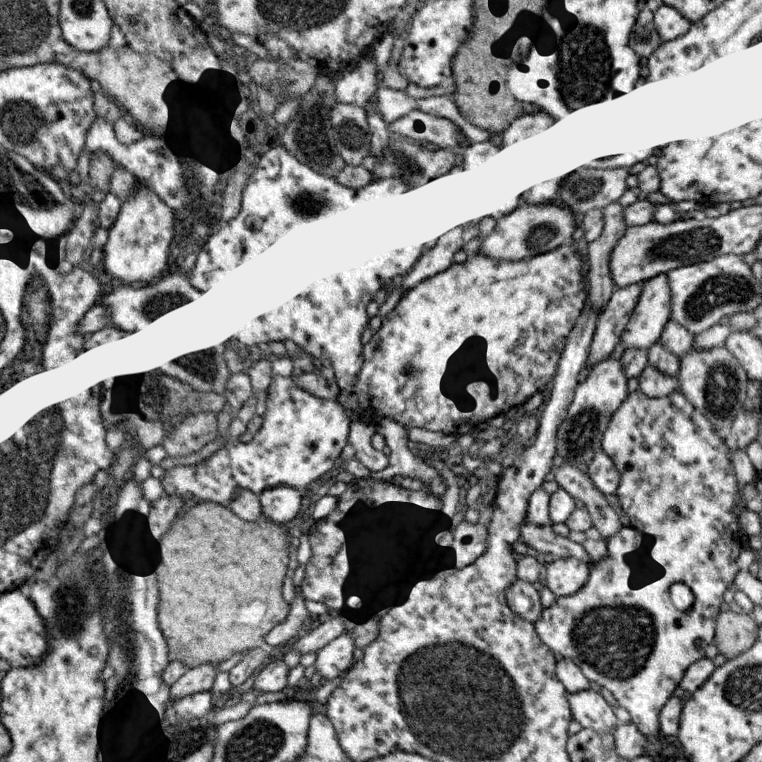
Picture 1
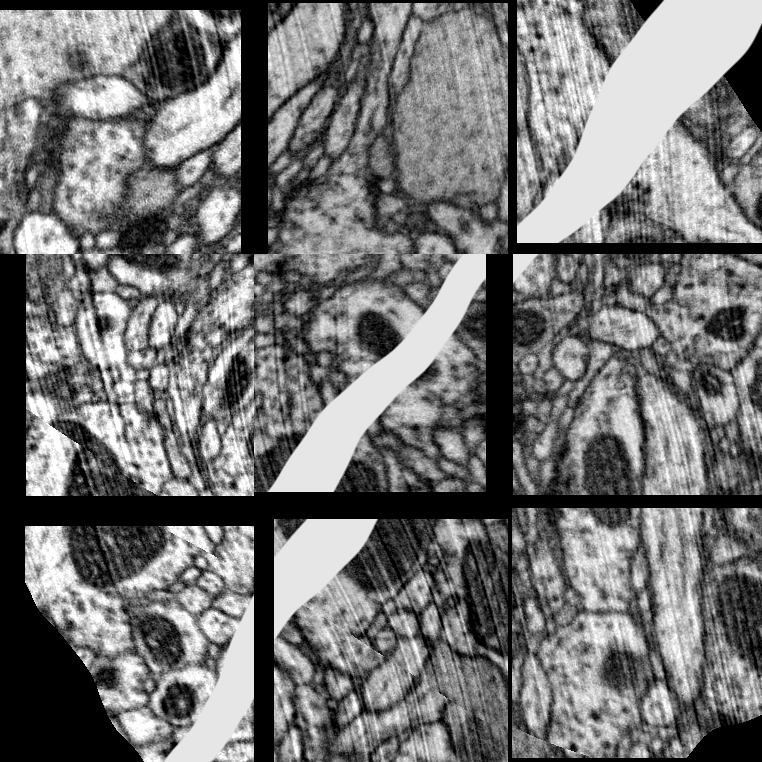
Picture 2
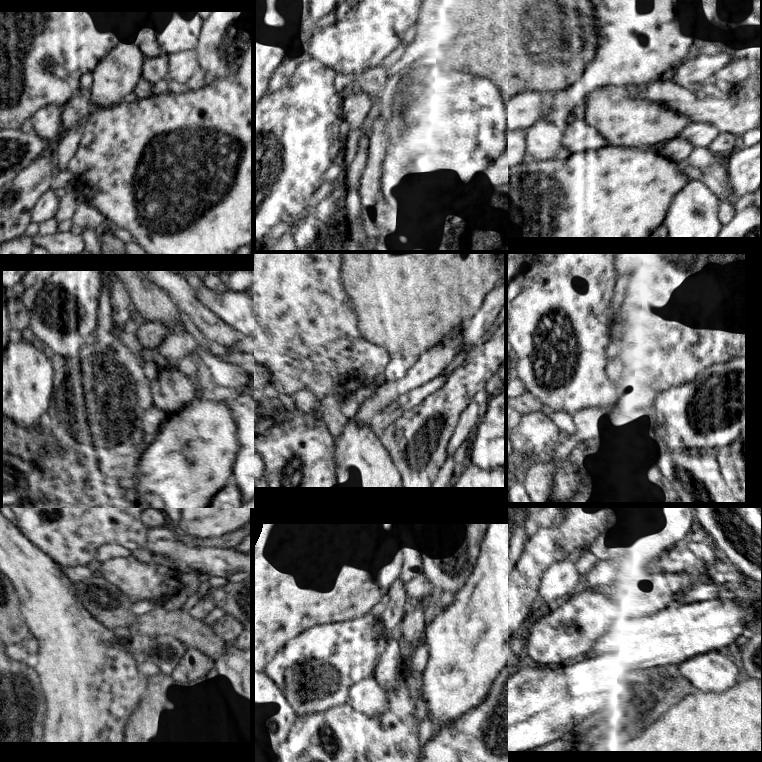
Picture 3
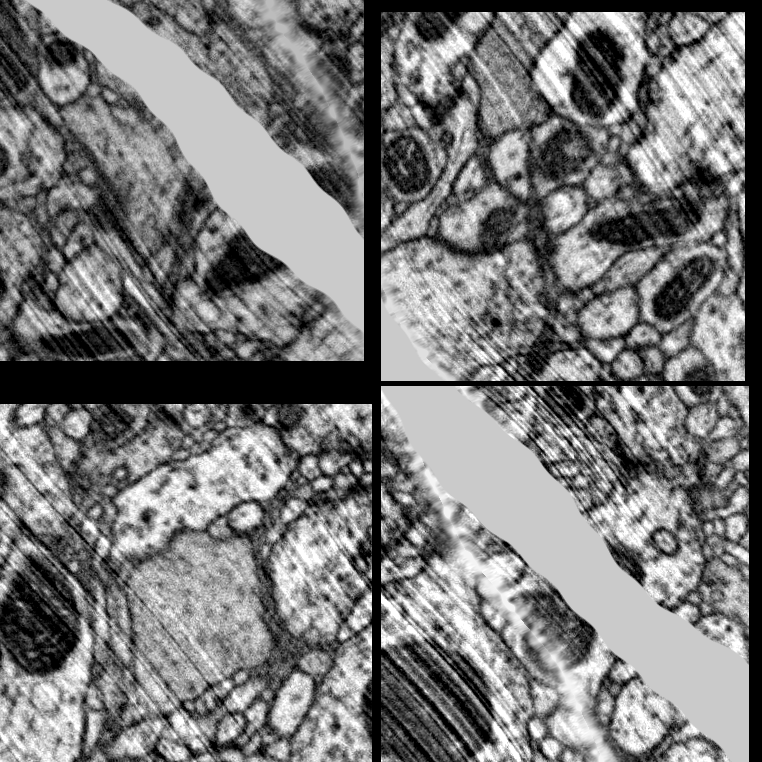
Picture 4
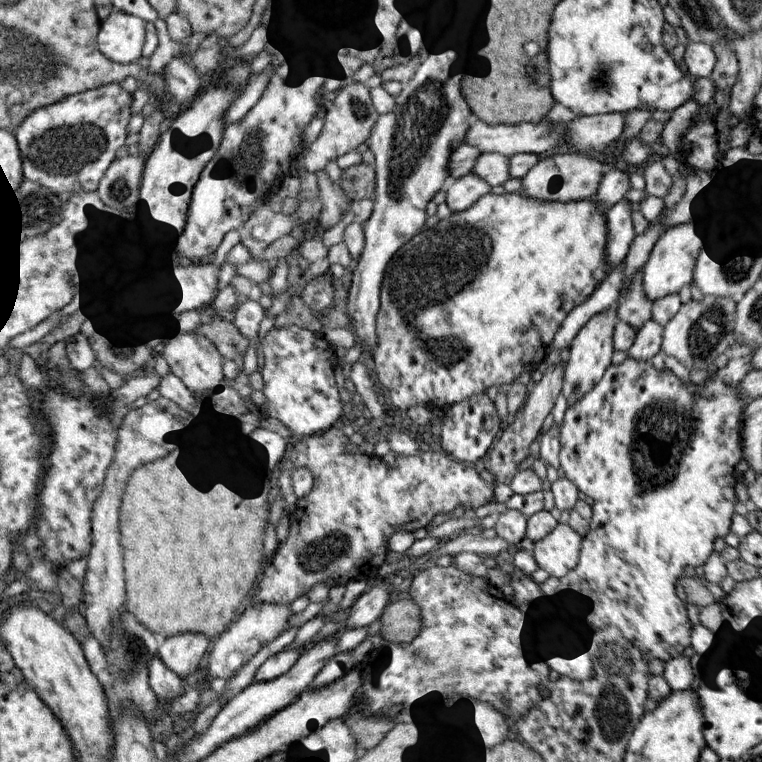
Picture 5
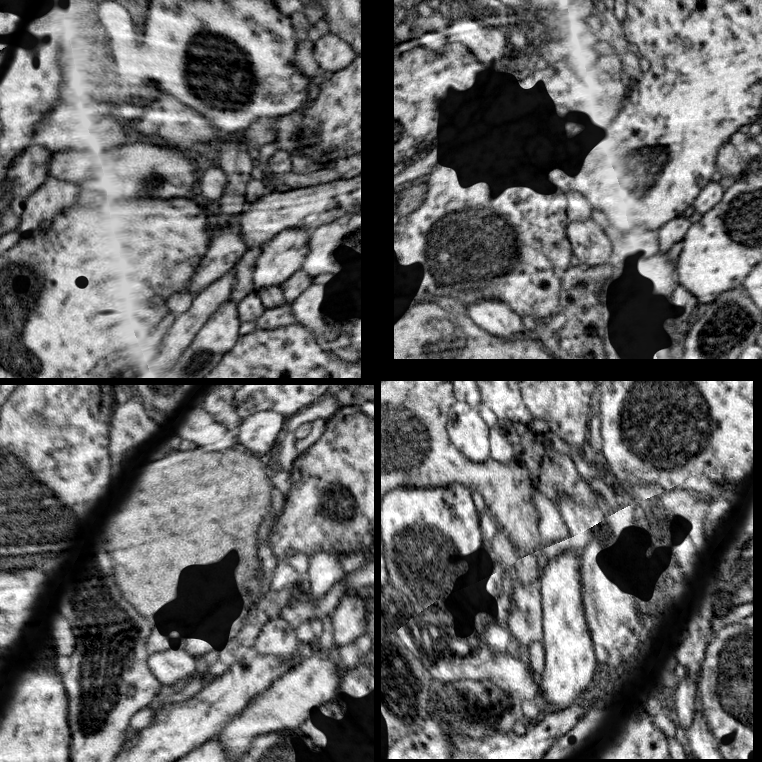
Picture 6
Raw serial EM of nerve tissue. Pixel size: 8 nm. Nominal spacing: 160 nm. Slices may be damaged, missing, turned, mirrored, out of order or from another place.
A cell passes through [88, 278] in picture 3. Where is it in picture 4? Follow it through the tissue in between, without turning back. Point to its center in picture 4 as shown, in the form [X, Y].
[500, 569]

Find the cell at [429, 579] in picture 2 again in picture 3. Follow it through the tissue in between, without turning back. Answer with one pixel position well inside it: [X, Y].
[509, 149]

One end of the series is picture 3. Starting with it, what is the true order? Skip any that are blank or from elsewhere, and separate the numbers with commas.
3, 2, 5, 6, 1, 4

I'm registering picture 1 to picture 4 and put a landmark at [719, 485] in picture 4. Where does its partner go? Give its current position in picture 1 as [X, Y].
[740, 534]

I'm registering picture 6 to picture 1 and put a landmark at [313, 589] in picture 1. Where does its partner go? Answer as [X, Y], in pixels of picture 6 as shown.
[304, 534]

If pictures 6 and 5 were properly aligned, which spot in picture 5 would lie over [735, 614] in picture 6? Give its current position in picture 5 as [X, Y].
[403, 239]

